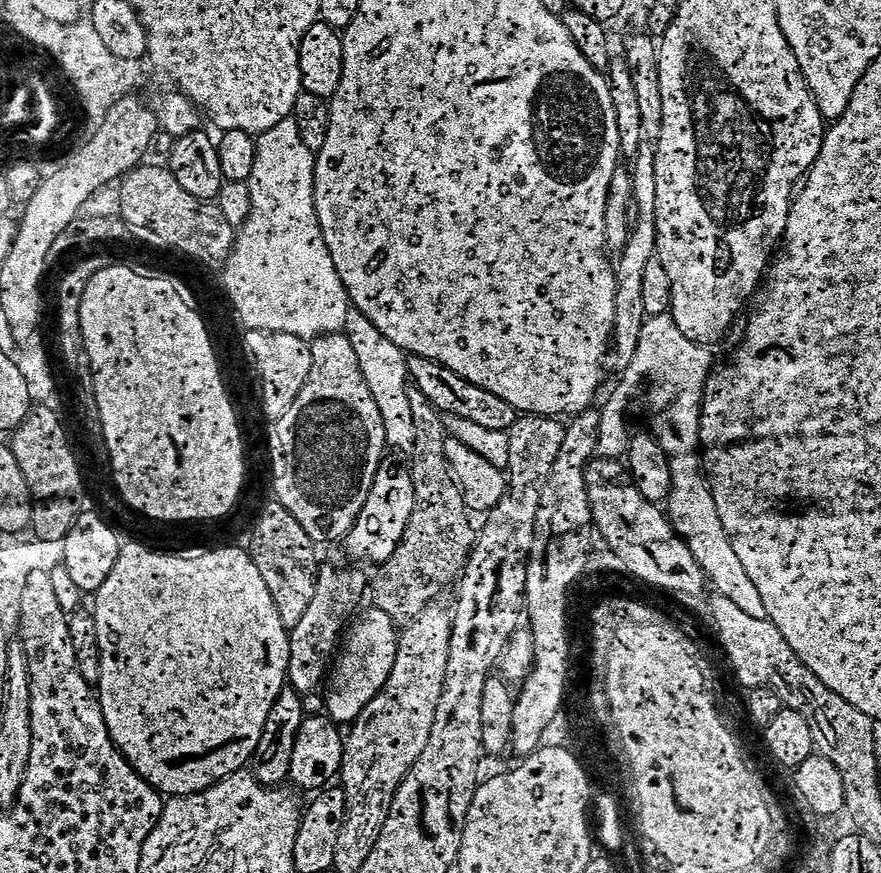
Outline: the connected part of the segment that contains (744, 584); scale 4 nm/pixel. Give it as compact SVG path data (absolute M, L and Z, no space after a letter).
M711 487L676 488L666 503L666 515L672 522L672 528L688 544L694 558L704 569L705 577L716 587L719 595L730 598L738 610L746 610L753 620L763 620L766 608L762 606L762 594L758 594L758 586L750 582L750 574L742 570L742 562L738 562L738 554L734 554L734 546L718 512L716 500L712 497Z

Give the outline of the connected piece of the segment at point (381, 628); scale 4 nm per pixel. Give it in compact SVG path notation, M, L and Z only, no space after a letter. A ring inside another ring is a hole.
M372 608L360 621L358 620L351 625L352 633L350 628L346 643L335 661L334 671L330 676L332 689L328 692L326 712L340 726L351 726L356 723L362 710L366 710L366 706L370 706L370 702L374 702L376 695L386 686L396 661L398 627L396 628L395 622L392 621L391 614L384 608Z

